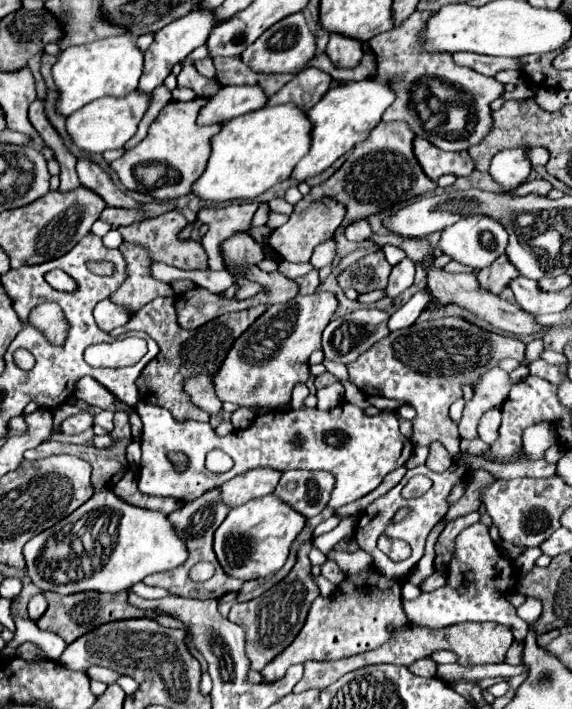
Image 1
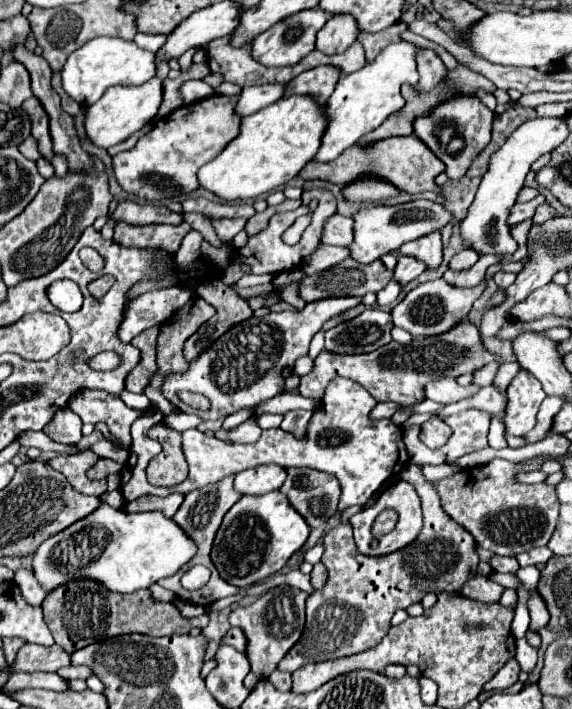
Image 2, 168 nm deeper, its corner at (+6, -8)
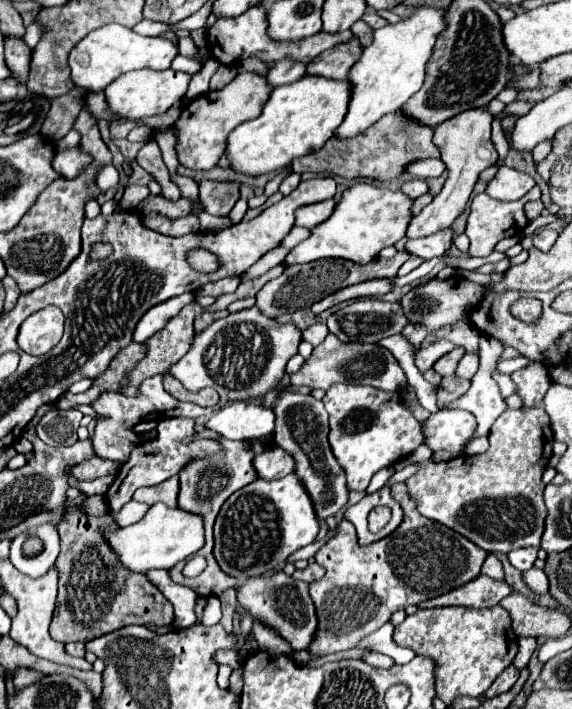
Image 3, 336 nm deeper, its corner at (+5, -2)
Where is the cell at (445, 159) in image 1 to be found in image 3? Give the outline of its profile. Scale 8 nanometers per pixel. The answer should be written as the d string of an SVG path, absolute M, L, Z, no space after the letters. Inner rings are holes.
M387 113L381 117L375 125L371 125L367 131L359 133L357 137L339 141L329 139L323 149L309 153L305 157L299 157L291 163L291 171L295 173L329 173L339 175L343 179L377 179L377 181L391 181L399 179L407 167L421 159L439 157L439 149L431 141L433 129L413 123L411 119L403 119L399 113Z

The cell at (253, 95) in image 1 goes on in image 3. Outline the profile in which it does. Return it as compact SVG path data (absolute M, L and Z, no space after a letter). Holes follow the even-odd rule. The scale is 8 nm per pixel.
M279 61L279 65L271 67L267 73L267 83L269 87L279 87L287 83L295 83L305 75L305 65L295 63L295 61Z

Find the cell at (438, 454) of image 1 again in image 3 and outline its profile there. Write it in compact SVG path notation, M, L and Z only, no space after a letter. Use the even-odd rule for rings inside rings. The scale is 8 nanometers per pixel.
M405 483L393 485L393 497L399 499L405 519L389 537L361 547L355 527L343 519L335 535L315 553L315 561L325 567L325 577L309 585L317 613L317 631L307 647L311 655L327 655L355 647L361 639L377 631L391 615L409 605L443 595L479 575L487 551L467 537L423 517Z

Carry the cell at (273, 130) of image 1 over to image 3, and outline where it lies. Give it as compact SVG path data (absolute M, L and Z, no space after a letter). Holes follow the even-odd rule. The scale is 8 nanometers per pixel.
M305 75L295 83L275 87L257 119L241 123L237 129L231 131L225 149L229 167L235 173L259 177L265 173L273 173L277 169L285 169L291 165L293 159L321 149L325 141L333 135L335 127L341 125L347 113L347 85L347 79L331 81L325 77Z

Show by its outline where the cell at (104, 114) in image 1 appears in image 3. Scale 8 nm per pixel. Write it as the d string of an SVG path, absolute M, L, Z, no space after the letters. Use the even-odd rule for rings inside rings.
M139 69L139 71L129 71L119 75L111 85L105 89L105 101L109 113L123 121L141 121L151 115L161 115L165 113L175 101L179 101L189 85L191 75L181 73L181 71L153 71L153 69Z

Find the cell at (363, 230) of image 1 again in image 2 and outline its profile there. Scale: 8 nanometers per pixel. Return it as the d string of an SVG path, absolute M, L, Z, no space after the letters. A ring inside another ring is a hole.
M336 213L324 223L320 241L324 245L346 245L350 243L350 235L352 235L352 219Z

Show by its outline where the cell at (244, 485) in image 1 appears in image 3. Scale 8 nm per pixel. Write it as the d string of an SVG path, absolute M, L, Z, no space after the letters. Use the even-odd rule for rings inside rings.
M281 447L269 449L267 453L255 455L253 459L253 467L257 471L259 479L279 479L285 477L289 473L293 473L293 457L283 451Z

